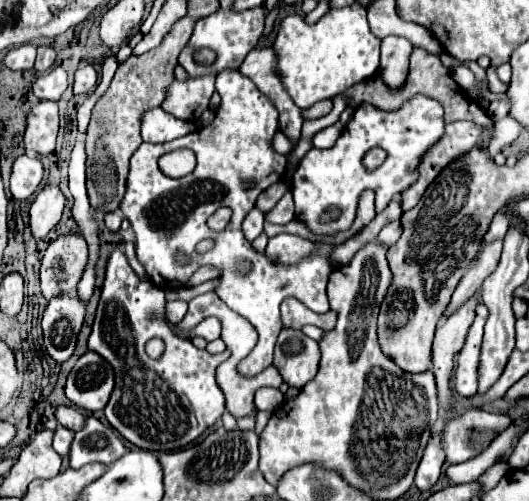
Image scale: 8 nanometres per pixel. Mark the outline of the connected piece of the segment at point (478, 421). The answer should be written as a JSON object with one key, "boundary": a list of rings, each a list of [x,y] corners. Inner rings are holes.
{"boundary":[[[464,410],[458,416],[446,420],[446,424],[440,430],[446,462],[460,464],[474,456],[466,444],[470,432],[484,428],[494,428],[502,432],[508,428],[508,424],[512,424],[512,420],[506,414],[490,414],[486,410]]]}

